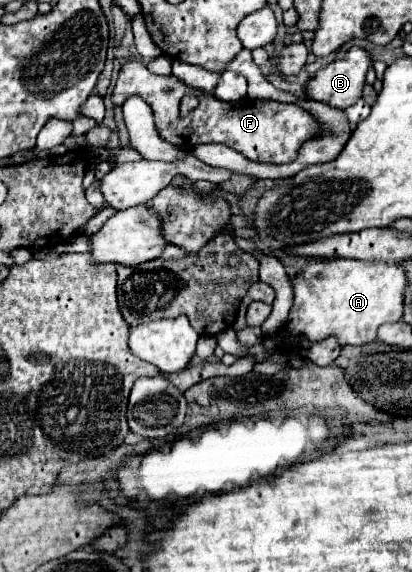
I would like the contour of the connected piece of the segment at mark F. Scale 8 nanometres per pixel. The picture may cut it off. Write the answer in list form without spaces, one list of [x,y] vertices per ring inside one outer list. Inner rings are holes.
[[[129,60],[121,66],[111,100],[115,106],[123,106],[123,102],[129,96],[141,96],[153,110],[153,120],[155,120],[155,128],[159,136],[165,142],[185,152],[191,152],[191,148],[199,144],[225,144],[241,152],[245,158],[253,162],[287,164],[293,158],[297,158],[299,146],[305,140],[321,132],[317,120],[309,116],[309,112],[305,112],[297,104],[283,104],[283,102],[273,102],[273,100],[253,100],[253,98],[239,100],[237,104],[225,104],[211,94],[205,94],[197,88],[187,86],[173,74],[171,76],[151,74],[145,68],[145,64],[139,60]],[[185,94],[195,94],[199,98],[199,106],[187,116],[181,116],[179,104]]]

